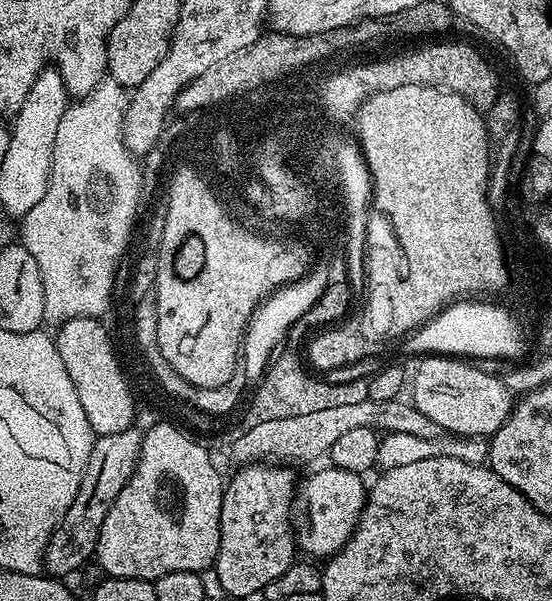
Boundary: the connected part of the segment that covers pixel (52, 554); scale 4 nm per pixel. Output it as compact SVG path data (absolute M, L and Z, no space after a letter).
M132 428L125 432L101 434L91 445L89 460L83 469L81 484L77 488L77 496L73 504L69 504L69 512L55 526L49 536L47 547L43 550L42 569L50 577L66 579L66 574L79 570L87 561L96 557L101 536L101 524L105 524L105 516L109 516L109 508L121 494L121 488L133 476L139 463L139 453L143 447L143 434Z

